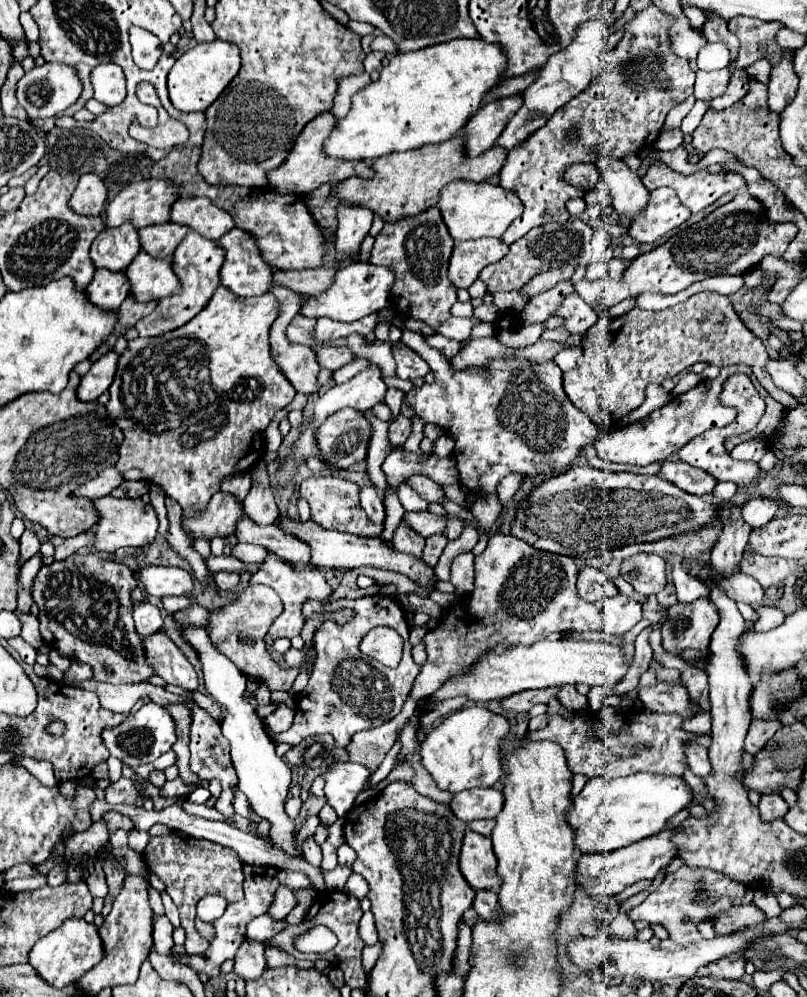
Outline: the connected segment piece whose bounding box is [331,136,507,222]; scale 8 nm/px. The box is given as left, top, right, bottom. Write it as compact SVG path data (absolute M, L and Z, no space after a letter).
M455 136L447 142L439 142L439 146L421 146L417 150L407 150L405 154L387 154L383 158L373 160L371 168L375 176L371 180L349 178L347 182L339 182L331 196L339 200L343 206L363 206L373 214L379 214L383 222L399 222L407 216L417 216L423 210L435 206L439 198L439 190L453 180L467 182L485 182L495 178L505 162L507 154L499 148L489 148L477 158L467 158L463 154L463 138Z

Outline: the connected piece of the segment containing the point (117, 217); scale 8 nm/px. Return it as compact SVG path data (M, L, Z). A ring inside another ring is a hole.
M163 180L135 182L107 202L105 228L115 228L125 222L131 222L137 230L165 224L169 220L171 202L175 200L175 186L167 186Z

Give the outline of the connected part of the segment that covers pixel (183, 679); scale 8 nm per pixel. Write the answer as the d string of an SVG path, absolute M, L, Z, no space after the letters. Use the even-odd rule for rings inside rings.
M161 630L151 638L141 638L147 648L147 662L151 662L153 670L173 686L181 686L185 690L197 690L199 680L197 672L183 656L183 652L173 644L173 640Z

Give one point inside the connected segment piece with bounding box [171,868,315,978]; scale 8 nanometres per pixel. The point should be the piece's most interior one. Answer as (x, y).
(259, 888)

